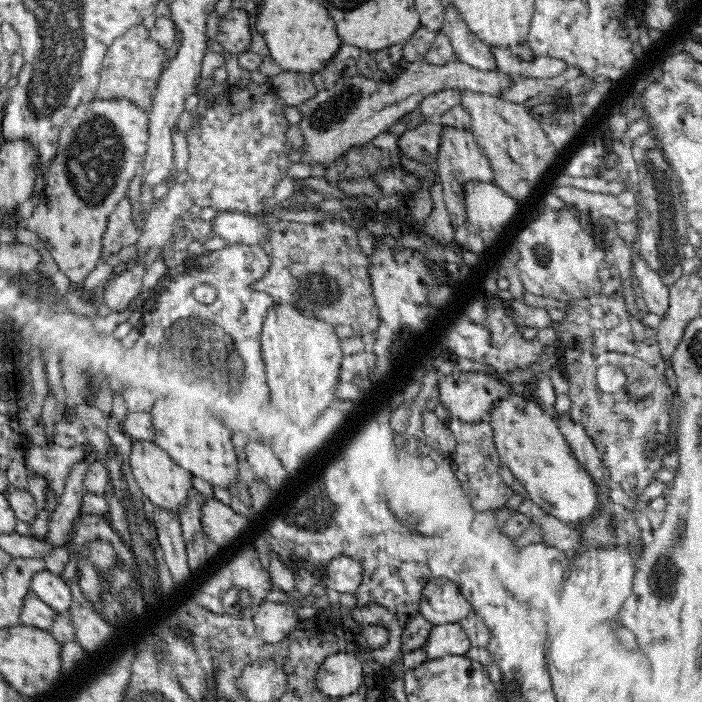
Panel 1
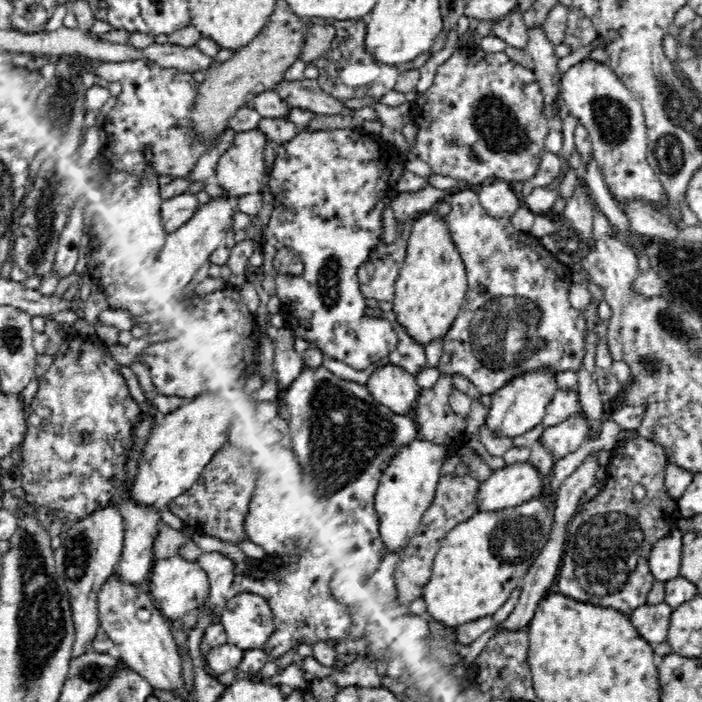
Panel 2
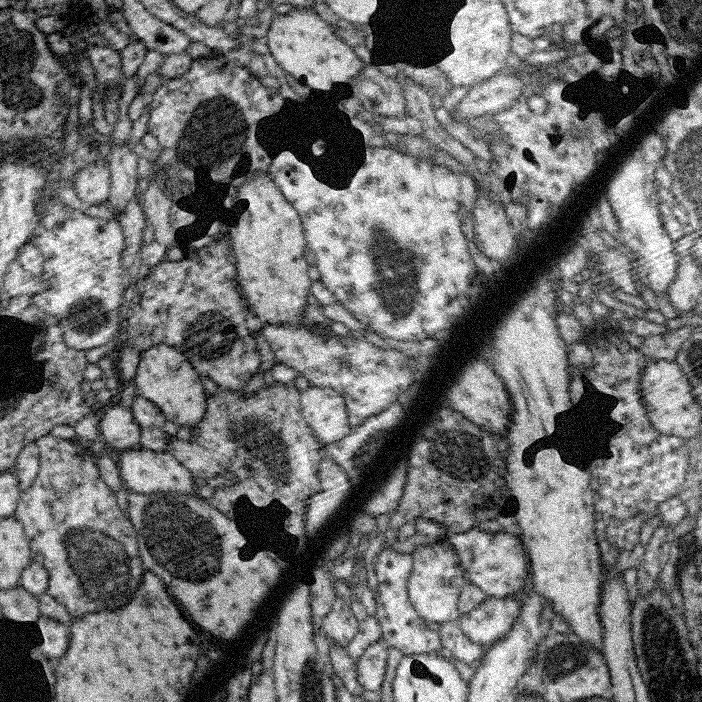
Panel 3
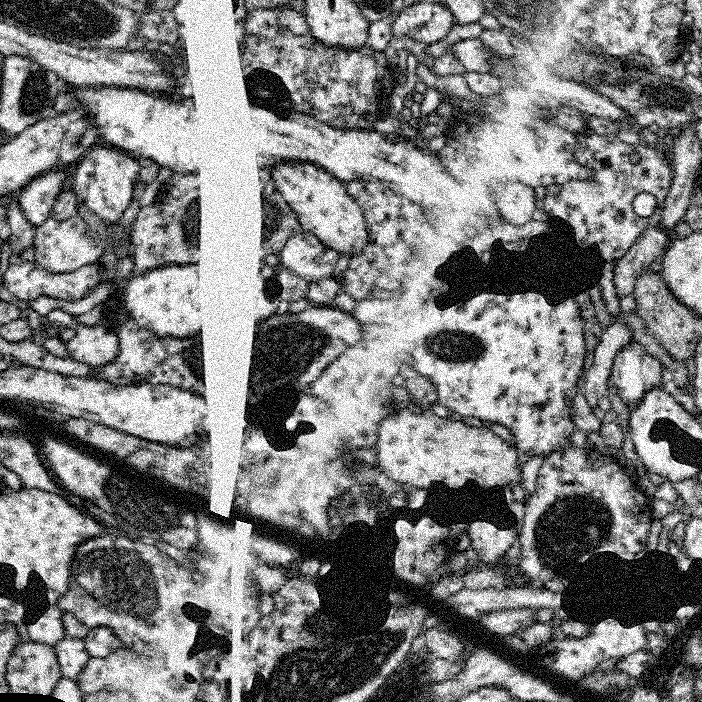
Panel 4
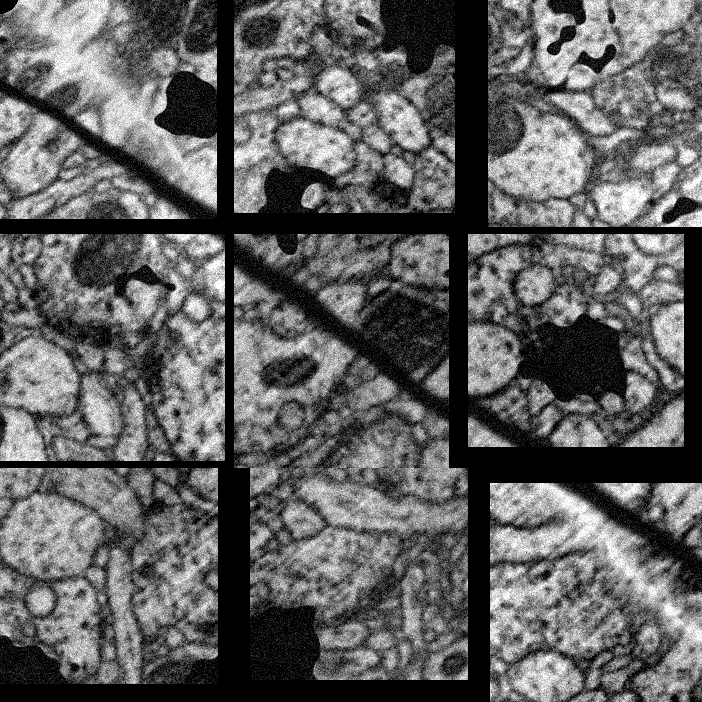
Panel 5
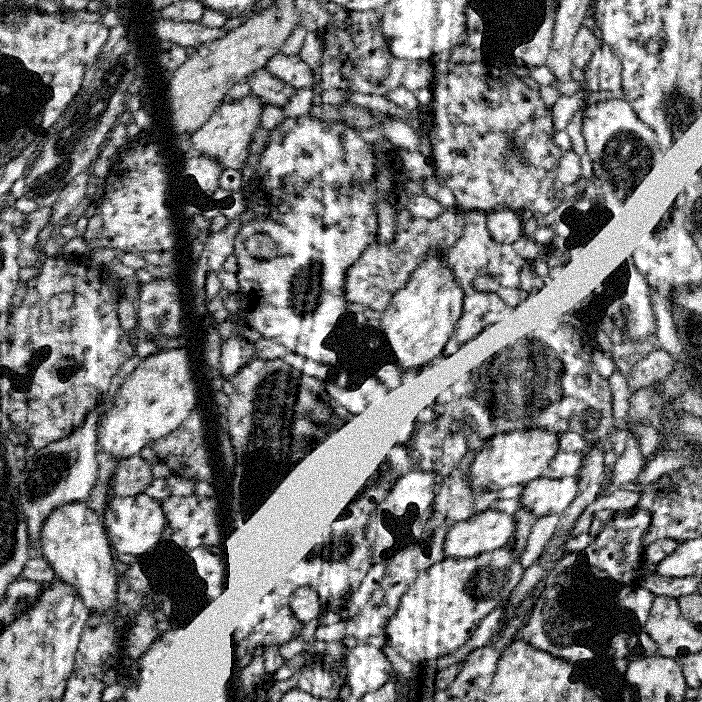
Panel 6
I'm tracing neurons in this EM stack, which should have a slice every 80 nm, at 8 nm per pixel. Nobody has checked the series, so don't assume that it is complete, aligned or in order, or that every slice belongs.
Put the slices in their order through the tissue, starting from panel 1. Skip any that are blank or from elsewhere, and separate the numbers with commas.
1, 6, 2, 5, 4, 3

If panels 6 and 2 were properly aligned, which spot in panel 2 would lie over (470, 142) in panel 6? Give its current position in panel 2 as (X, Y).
(459, 128)

